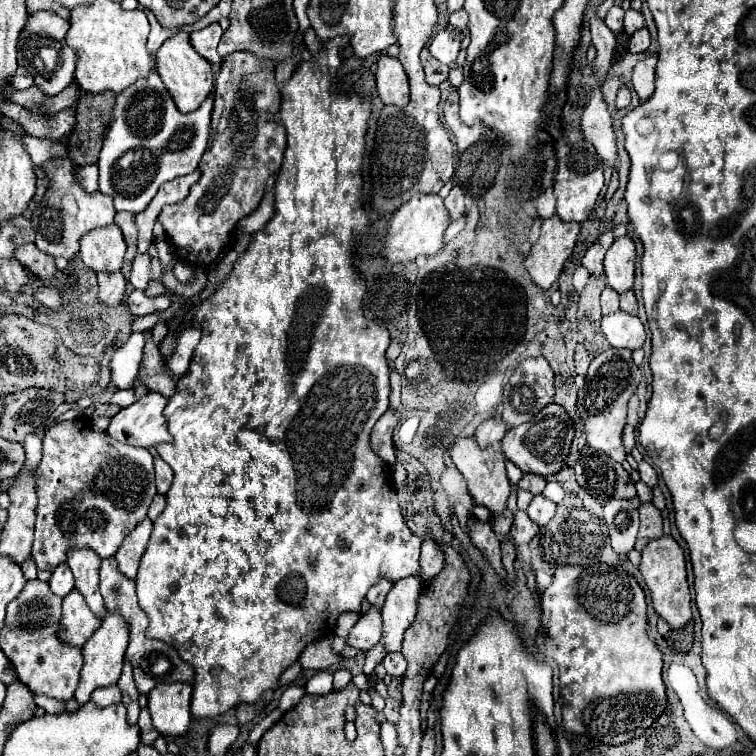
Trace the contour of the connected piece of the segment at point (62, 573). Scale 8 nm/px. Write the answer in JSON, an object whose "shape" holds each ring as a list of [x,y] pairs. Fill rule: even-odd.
{"shape":[[[59,564],[49,580],[51,592],[55,592],[57,596],[67,596],[73,590],[73,580],[71,580],[71,568],[67,568],[67,564]]]}

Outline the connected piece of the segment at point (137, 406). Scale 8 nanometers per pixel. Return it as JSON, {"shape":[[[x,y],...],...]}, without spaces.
{"shape":[[[147,392],[135,404],[123,408],[109,424],[107,432],[125,444],[151,448],[159,442],[171,442],[165,410],[167,398],[159,392]]]}

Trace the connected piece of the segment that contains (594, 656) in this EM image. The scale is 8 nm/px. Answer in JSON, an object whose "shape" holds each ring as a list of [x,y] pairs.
{"shape":[[[599,564],[599,566],[559,566],[553,574],[551,586],[541,594],[542,622],[545,622],[545,632],[539,634],[539,640],[546,638],[546,646],[539,646],[539,650],[553,658],[559,664],[561,670],[561,694],[563,694],[563,728],[573,732],[573,734],[583,734],[591,740],[597,740],[601,744],[627,744],[635,738],[639,738],[665,710],[667,706],[667,694],[665,694],[665,684],[661,678],[663,670],[663,654],[655,646],[655,642],[649,640],[647,636],[647,604],[645,604],[645,592],[637,584],[637,580],[623,572],[621,568]]]}

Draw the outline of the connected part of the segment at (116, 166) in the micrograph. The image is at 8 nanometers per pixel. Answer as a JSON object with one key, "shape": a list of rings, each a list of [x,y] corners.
{"shape":[[[155,70],[117,94],[111,126],[99,156],[99,192],[113,198],[117,212],[143,212],[161,184],[185,176],[199,166],[209,140],[211,108],[213,96],[199,110],[181,114]]]}

